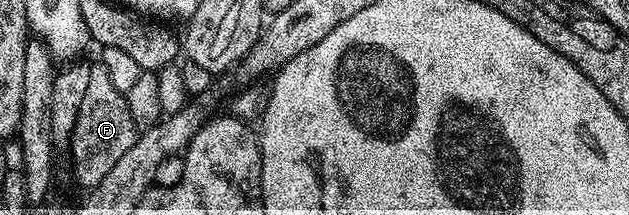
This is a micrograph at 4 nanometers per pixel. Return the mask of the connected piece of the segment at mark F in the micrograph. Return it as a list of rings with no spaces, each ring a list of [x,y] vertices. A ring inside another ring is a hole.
[[[92,64],[89,71],[89,87],[85,99],[81,102],[81,111],[77,115],[69,146],[71,169],[75,172],[76,179],[87,185],[86,187],[94,187],[101,183],[117,159],[133,147],[136,136],[137,130],[129,115],[125,94],[113,87],[103,64]]]

